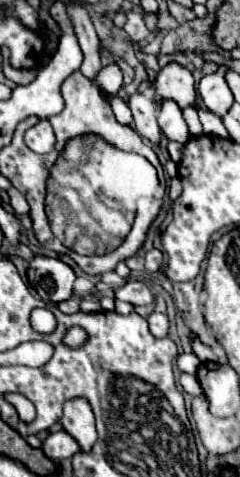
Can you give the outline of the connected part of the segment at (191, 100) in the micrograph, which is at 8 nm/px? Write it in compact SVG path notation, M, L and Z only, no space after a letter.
M167 63L155 81L155 99L169 97L177 101L177 105L183 107L197 107L197 95L195 95L195 81L189 69L185 69L179 63Z

